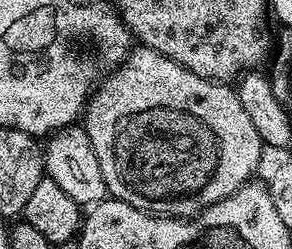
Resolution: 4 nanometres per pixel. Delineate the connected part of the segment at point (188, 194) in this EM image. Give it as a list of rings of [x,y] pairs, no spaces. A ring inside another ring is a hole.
[[[143,47],[133,48],[121,65],[116,66],[88,99],[88,104],[82,114],[82,128],[90,135],[90,143],[94,143],[94,151],[98,155],[98,167],[102,167],[102,179],[106,183],[109,194],[122,203],[130,203],[130,207],[138,207],[147,213],[166,217],[195,217],[203,209],[208,209],[215,201],[234,195],[242,186],[257,176],[256,168],[260,165],[260,152],[265,152],[266,146],[260,140],[258,131],[254,131],[254,123],[250,123],[250,115],[242,108],[240,96],[235,88],[219,81],[208,81],[190,72],[186,67],[174,63],[166,55],[153,49]]]

